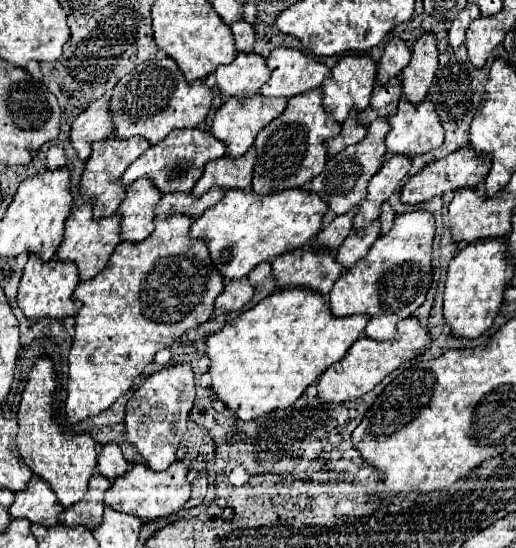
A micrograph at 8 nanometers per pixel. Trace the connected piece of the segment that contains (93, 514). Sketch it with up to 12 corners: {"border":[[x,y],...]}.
{"border":[[93,473],[81,501],[59,515],[63,525],[93,529],[111,481]]}

